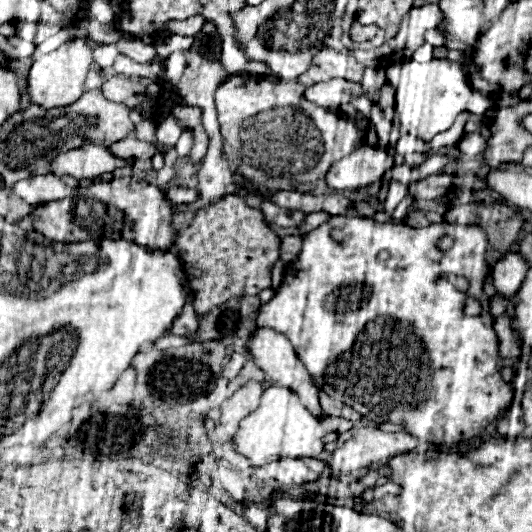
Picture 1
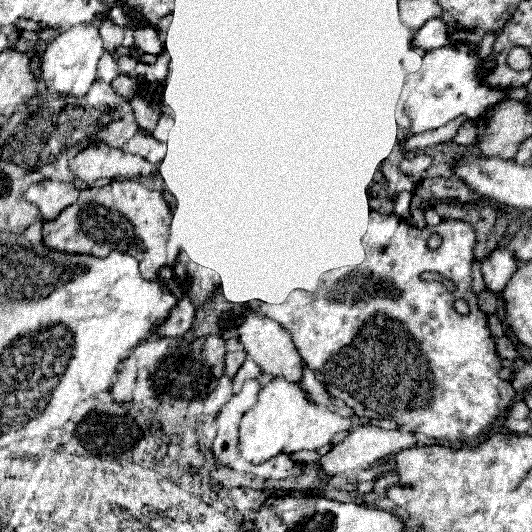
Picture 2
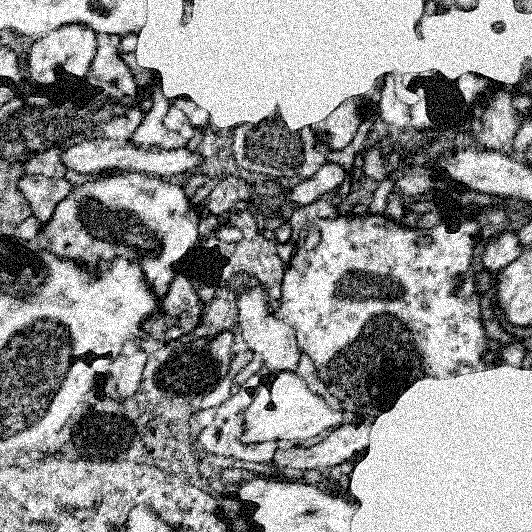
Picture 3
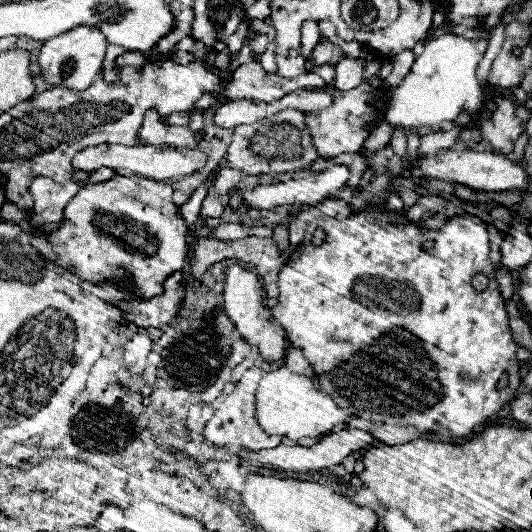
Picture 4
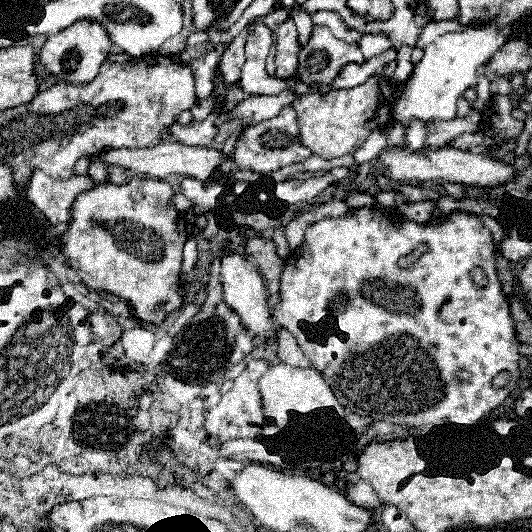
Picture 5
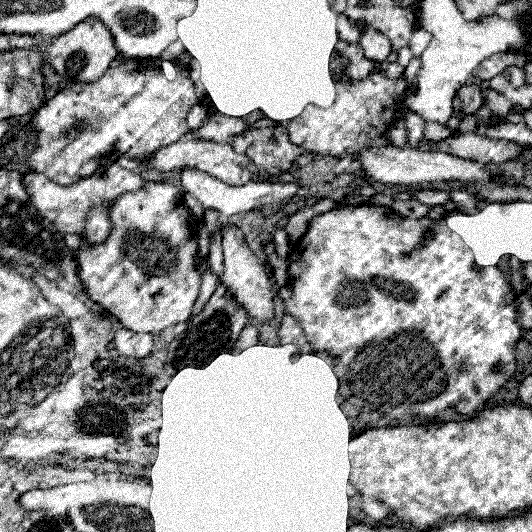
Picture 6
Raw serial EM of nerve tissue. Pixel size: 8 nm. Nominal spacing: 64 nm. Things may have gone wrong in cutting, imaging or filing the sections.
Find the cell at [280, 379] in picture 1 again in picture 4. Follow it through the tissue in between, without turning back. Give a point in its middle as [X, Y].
[244, 299]

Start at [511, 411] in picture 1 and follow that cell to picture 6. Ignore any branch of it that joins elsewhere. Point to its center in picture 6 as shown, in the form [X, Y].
[531, 394]

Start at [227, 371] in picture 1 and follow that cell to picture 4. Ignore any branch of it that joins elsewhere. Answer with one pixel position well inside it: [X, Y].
[194, 361]

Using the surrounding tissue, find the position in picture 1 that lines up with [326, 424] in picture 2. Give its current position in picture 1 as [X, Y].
[324, 424]

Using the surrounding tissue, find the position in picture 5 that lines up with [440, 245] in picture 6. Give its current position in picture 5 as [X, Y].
[438, 247]

